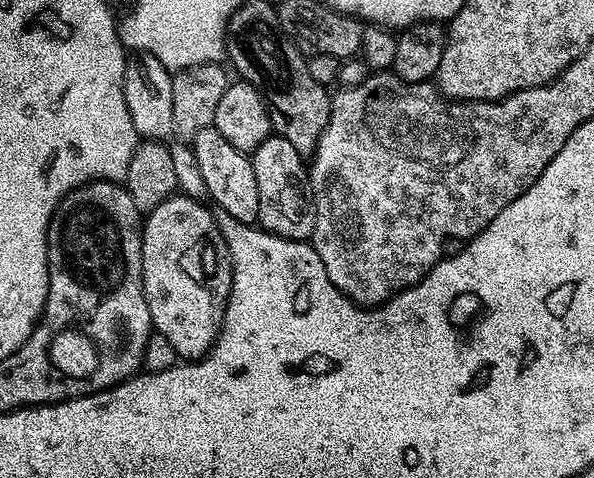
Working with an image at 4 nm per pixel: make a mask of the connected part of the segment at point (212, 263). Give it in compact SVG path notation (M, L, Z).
M169 197L145 214L142 227L142 286L150 312L150 324L153 332L164 335L164 339L176 347L182 359L206 356L218 340L234 274L230 252L214 221L211 206L202 204L206 203L196 197Z

